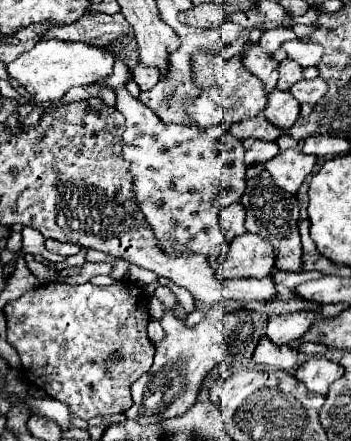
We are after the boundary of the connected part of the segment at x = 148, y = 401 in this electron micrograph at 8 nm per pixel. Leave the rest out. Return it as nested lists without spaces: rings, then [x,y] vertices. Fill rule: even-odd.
[[[159,286],[155,290],[155,298],[161,300],[165,306],[165,314],[161,318],[161,326],[165,330],[165,338],[155,344],[155,362],[149,368],[147,374],[143,374],[139,380],[133,382],[133,406],[125,412],[127,420],[135,420],[139,424],[153,424],[161,422],[163,418],[173,418],[189,410],[199,394],[201,382],[205,374],[215,368],[219,362],[225,360],[225,344],[223,334],[219,330],[219,324],[203,318],[195,328],[189,328],[185,320],[177,318],[173,314],[173,308],[177,304],[175,294],[167,286]]]

